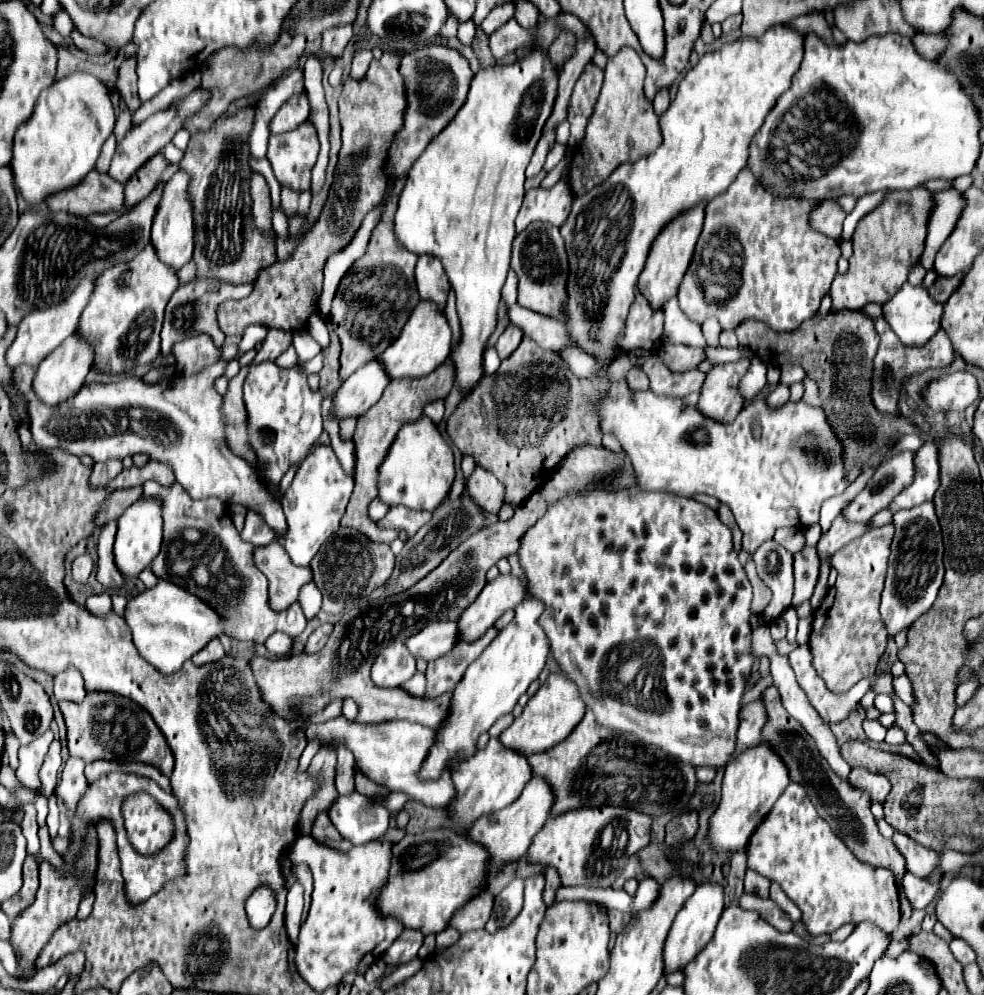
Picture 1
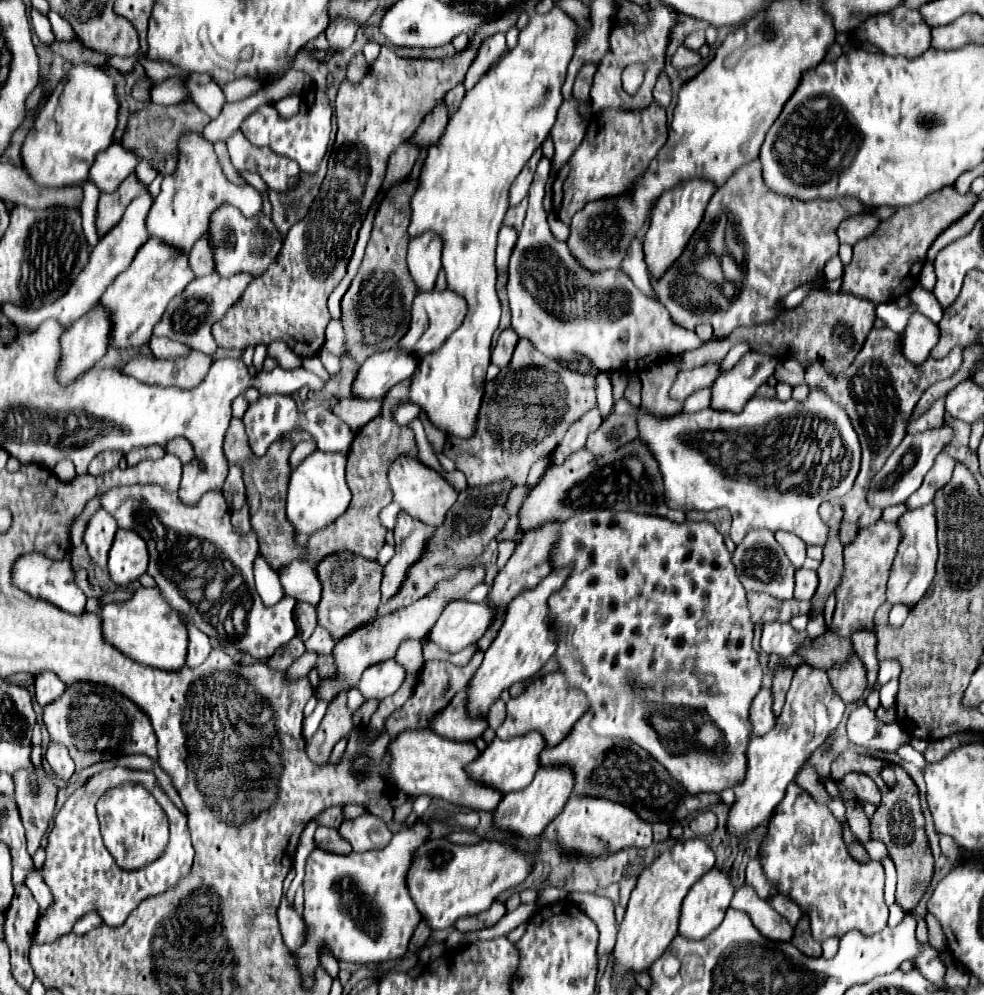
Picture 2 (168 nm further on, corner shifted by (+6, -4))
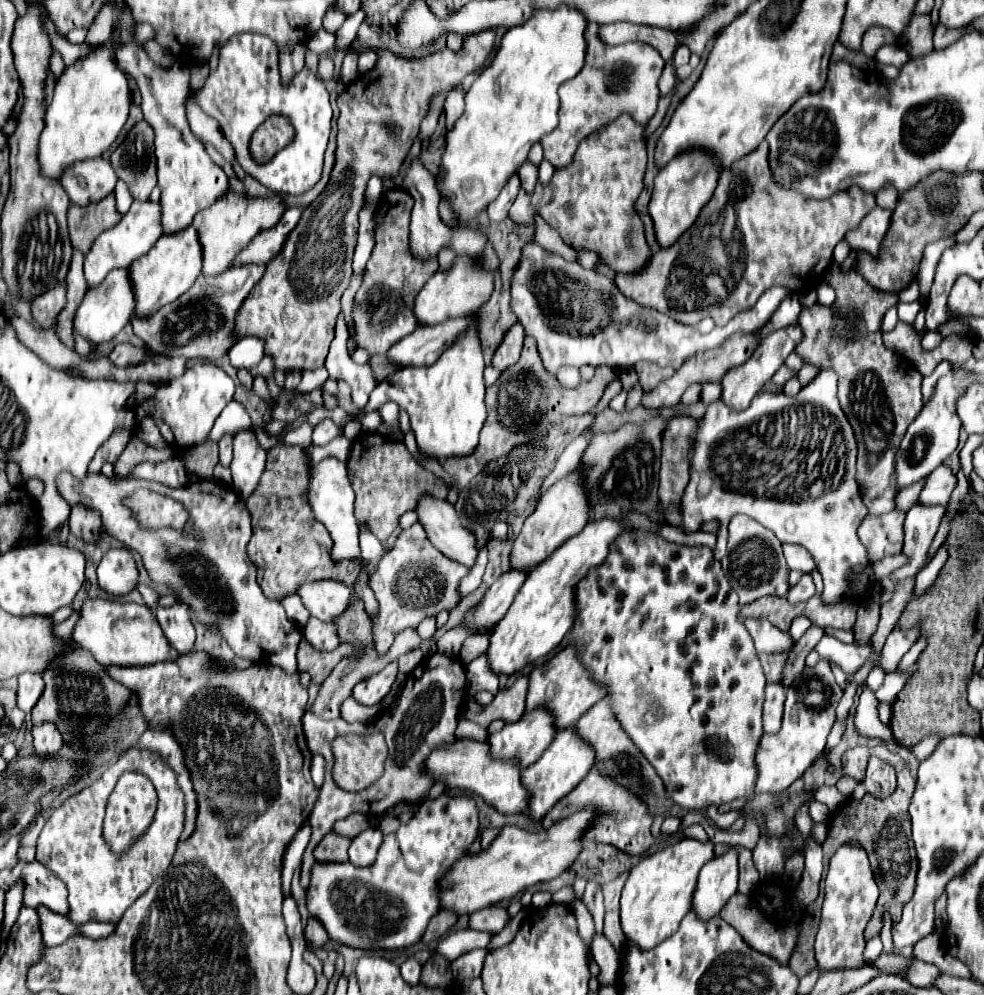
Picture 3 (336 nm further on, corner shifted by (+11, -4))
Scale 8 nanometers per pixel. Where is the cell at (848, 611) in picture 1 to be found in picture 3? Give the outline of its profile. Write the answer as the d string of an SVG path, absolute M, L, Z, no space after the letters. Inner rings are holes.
M887 512L881 516L867 516L859 526L861 544L867 548L871 564L887 556L895 556L903 548L903 512Z

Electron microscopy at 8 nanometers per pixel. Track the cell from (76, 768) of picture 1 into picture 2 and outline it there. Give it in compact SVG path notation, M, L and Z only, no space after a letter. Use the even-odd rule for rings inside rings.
M50 742L44 754L46 762L50 764L50 768L54 770L54 774L62 780L70 780L70 776L74 774L74 762L68 754L68 748L64 748L64 744L58 742Z

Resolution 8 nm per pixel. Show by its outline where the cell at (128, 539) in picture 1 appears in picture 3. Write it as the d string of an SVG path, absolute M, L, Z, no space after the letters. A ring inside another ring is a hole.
M111 548L97 566L99 586L115 596L129 594L137 586L137 562L125 548Z

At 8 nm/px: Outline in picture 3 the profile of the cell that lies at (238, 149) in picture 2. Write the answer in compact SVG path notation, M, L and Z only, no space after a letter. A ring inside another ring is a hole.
M193 102L187 104L187 120L199 140L213 144L227 162L235 162L235 150L231 148L231 142L223 136L223 132L219 132L219 124Z

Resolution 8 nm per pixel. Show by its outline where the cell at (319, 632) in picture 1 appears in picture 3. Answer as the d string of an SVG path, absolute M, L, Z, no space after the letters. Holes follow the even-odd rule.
M313 616L309 618L305 626L305 640L317 650L333 650L339 646L335 626L329 622L323 624L323 620L315 620Z

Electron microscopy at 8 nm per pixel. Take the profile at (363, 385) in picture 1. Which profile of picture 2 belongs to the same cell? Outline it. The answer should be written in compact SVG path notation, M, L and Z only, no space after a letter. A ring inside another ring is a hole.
M398 346L376 352L360 366L354 382L356 398L382 398L394 384L410 378L416 370L416 364L418 358Z

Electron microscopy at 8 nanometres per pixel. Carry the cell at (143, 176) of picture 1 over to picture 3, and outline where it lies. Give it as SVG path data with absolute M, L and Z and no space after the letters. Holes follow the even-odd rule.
M115 194L87 206L71 204L67 220L73 246L87 254L93 240L121 220L121 214L115 208Z

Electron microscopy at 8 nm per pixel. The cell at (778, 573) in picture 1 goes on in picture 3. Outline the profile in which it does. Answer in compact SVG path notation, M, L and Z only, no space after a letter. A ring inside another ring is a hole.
M737 514L729 524L727 554L721 560L731 588L739 594L739 604L753 602L761 596L785 596L789 590L789 566L785 562L781 542L757 520Z

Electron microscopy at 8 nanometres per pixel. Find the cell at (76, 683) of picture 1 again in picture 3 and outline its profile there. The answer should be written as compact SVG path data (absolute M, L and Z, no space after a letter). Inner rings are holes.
M25 672L19 676L19 690L17 690L17 702L23 712L31 712L31 708L37 704L39 696L43 694L43 676Z

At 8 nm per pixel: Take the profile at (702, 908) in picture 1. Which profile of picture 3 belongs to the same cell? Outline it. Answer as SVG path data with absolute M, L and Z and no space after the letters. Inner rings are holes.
M729 850L709 860L701 872L693 892L691 910L699 920L711 920L723 904L737 892L737 852Z

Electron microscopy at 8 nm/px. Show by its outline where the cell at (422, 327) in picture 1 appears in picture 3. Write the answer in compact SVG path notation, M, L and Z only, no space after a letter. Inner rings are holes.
M455 256L455 262L449 270L437 272L431 276L431 280L421 288L421 292L415 298L415 318L419 326L435 326L443 324L445 320L453 320L459 316L475 314L483 302L491 296L493 290L493 272L485 268L475 268L473 260L469 256Z

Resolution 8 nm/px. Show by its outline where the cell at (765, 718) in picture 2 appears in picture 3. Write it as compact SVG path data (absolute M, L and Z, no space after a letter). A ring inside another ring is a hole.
M769 680L765 686L765 702L763 702L763 732L775 734L781 726L783 716L783 702L785 702L785 690L779 680Z

